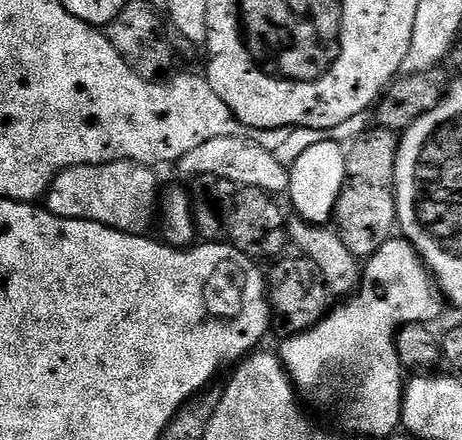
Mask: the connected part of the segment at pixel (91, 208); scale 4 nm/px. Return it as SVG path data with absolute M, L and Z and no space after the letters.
M116 160L104 164L80 164L67 170L62 170L50 182L50 189L44 195L45 209L61 218L75 218L76 220L88 220L96 224L104 224L113 230L119 230L125 234L145 235L150 225L155 225L156 211L160 206L160 189L158 190L158 178L153 169L139 162L128 160Z

